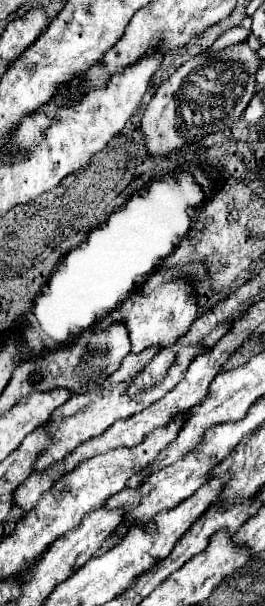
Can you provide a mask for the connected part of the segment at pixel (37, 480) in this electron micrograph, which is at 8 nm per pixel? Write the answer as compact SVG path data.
M54 466L52 470L44 470L44 474L30 474L30 478L16 490L16 504L24 510L24 514L32 512L40 496L50 490L50 486L56 482L56 476L64 474L64 466Z

